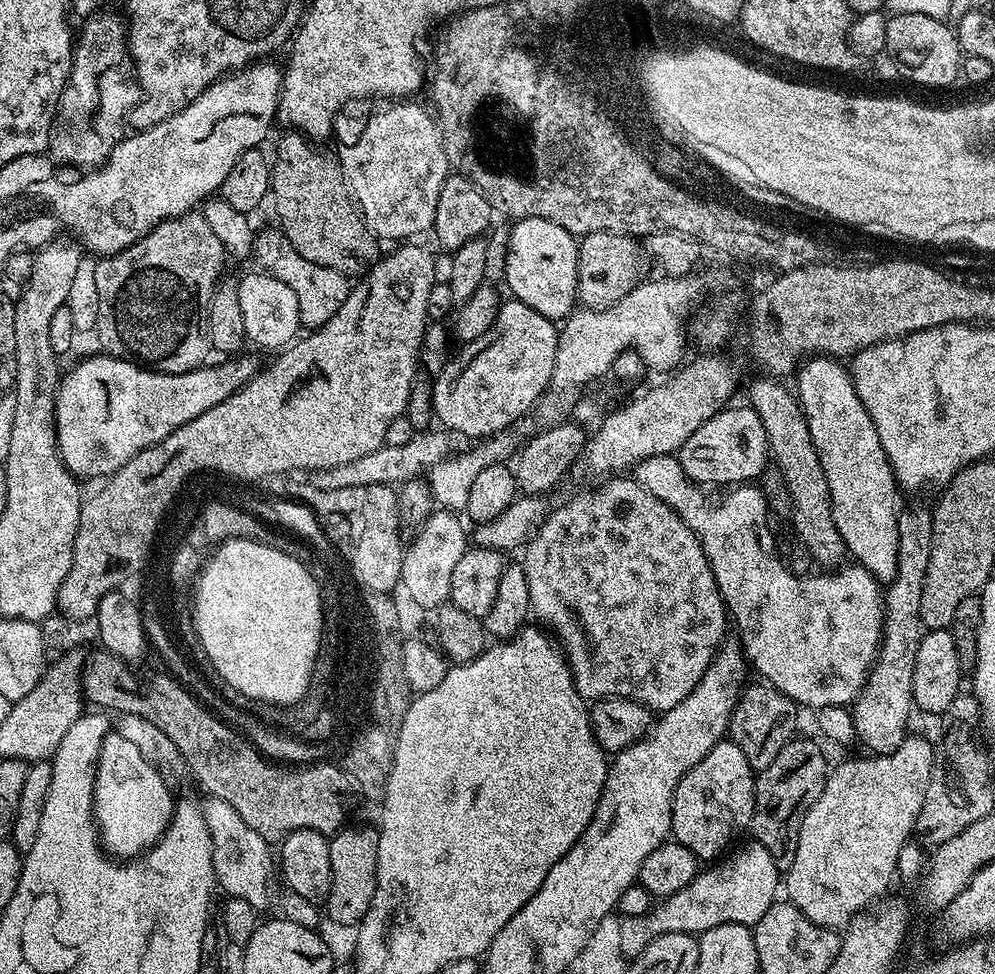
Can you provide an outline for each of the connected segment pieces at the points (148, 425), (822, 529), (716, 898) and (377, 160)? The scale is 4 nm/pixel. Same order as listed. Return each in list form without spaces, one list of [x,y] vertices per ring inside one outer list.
[[[99,354],[76,364],[64,376],[60,388],[55,389],[56,401],[56,448],[68,471],[77,478],[83,476],[102,476],[108,478],[118,471],[136,452],[149,448],[170,435],[174,429],[188,424],[198,414],[218,406],[226,398],[233,396],[244,387],[258,371],[258,365],[245,354],[228,358],[225,364],[217,368],[201,366],[192,372],[183,372],[171,376],[169,372],[153,372],[133,364],[130,360],[120,360],[117,356]]]
[[[769,376],[756,379],[748,390],[748,404],[755,409],[764,424],[769,443],[769,453],[784,474],[784,480],[790,494],[792,506],[792,526],[802,537],[809,557],[832,556],[832,552],[847,555],[847,548],[838,534],[833,518],[833,500],[830,498],[829,483],[821,460],[817,456],[816,447],[810,434],[804,412],[800,408],[793,391],[782,385],[781,381]]]
[[[750,840],[744,850],[734,853],[712,869],[697,873],[682,890],[661,899],[644,915],[624,916],[620,926],[620,948],[626,958],[635,958],[656,937],[666,933],[699,935],[714,926],[754,926],[776,902],[780,869],[761,843]]]
[[[392,102],[389,103],[392,104],[389,108],[374,113],[365,122],[364,129],[352,148],[352,161],[348,165],[345,163],[342,168],[349,193],[369,233],[396,240],[392,242],[404,242],[409,238],[419,237],[416,236],[419,232],[432,228],[438,194],[442,190],[442,182],[450,174],[439,127],[424,119],[425,107],[412,103],[416,102]]]

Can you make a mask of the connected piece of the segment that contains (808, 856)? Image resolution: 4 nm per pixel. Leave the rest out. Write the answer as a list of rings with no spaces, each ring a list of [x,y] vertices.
[[[909,734],[898,750],[888,756],[873,755],[871,759],[869,764],[864,760],[844,760],[829,771],[818,802],[810,806],[802,822],[798,850],[794,854],[794,862],[786,870],[787,899],[795,908],[802,910],[810,922],[821,924],[823,928],[843,929],[887,893],[884,891],[898,876],[898,854],[902,846],[909,843],[911,836],[908,835],[913,835],[916,819],[929,795],[934,763],[933,741],[931,744],[924,736]]]

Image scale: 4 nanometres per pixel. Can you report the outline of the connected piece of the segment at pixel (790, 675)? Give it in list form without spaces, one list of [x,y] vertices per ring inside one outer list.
[[[675,455],[647,456],[642,463],[636,465],[634,479],[637,484],[641,484],[643,488],[650,490],[650,494],[654,494],[654,498],[666,502],[666,506],[675,510],[678,518],[682,518],[682,522],[686,522],[686,526],[698,538],[698,542],[712,567],[712,573],[716,579],[716,588],[720,591],[720,598],[724,601],[731,619],[732,616],[736,619],[736,628],[740,631],[741,641],[739,640],[739,643],[742,645],[742,652],[747,663],[751,667],[753,664],[764,675],[761,677],[767,683],[779,690],[784,696],[791,698],[792,703],[797,706],[805,704],[806,707],[812,708],[811,710],[819,710],[851,705],[868,680],[868,674],[876,662],[876,655],[880,653],[880,640],[884,637],[884,592],[881,581],[875,580],[863,566],[855,562],[845,563],[843,566],[837,567],[831,574],[822,574],[826,576],[792,576],[791,570],[782,561],[776,560],[775,554],[764,545],[764,535],[768,532],[768,500],[755,488],[757,486],[755,483],[742,483],[739,486],[729,487],[727,490],[721,491],[724,493],[719,496],[716,493],[719,491],[709,490],[707,487],[691,481],[686,476],[685,471],[682,470],[682,466],[679,465]]]

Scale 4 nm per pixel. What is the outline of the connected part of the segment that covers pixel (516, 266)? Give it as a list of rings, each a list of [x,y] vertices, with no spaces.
[[[525,216],[517,219],[516,224],[506,236],[506,251],[502,261],[504,280],[515,299],[521,300],[526,306],[538,310],[545,318],[553,322],[565,319],[577,307],[576,275],[578,274],[577,237],[570,235],[562,226],[550,222],[546,218]]]

